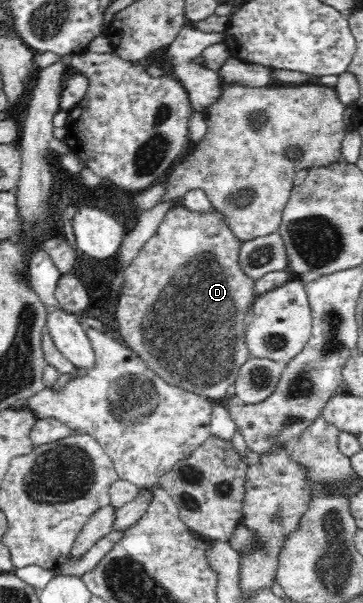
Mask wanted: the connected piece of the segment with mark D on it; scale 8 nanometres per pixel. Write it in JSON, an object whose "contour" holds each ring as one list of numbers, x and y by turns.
{"contour":[[181,202,177,203,124,269,124,284,113,307,118,321,116,336,122,343,168,384,195,392,213,402,231,394,240,368,248,361,246,322,255,302,252,290,255,282,244,275,238,264,242,243,228,229,222,213,216,209,195,213]]}

